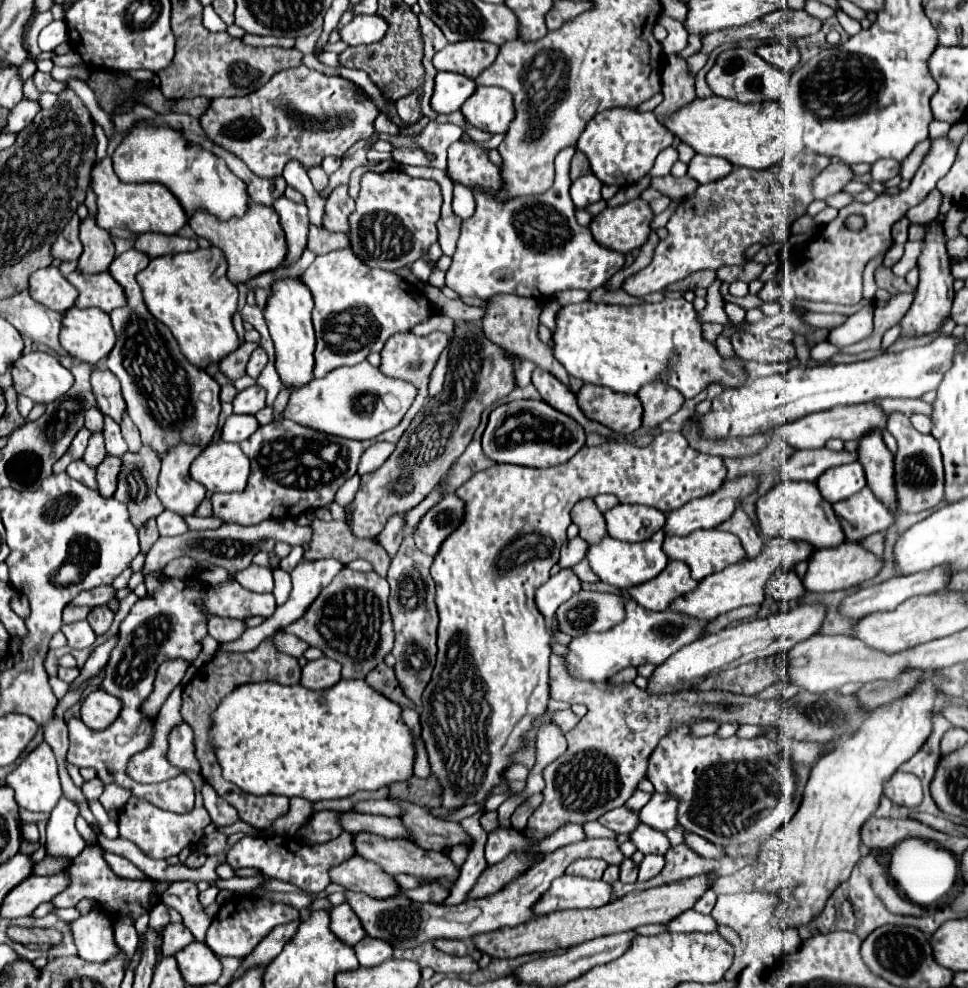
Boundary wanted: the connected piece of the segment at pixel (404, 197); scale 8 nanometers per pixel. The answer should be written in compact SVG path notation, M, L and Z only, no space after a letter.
M400 168L388 170L384 174L366 172L360 182L360 196L356 198L356 210L350 214L352 250L370 268L398 270L398 268L410 266L412 262L426 256L428 248L438 240L436 222L440 220L440 206L442 206L442 192L440 192L438 182L434 180L412 178L404 174Z

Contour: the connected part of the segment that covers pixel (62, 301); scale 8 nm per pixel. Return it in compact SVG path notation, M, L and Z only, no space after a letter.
M56 266L40 268L30 276L30 296L60 314L74 306L76 294L78 290L60 274Z

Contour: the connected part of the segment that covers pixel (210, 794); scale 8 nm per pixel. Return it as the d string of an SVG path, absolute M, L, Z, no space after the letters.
M208 782L202 788L202 796L204 796L204 806L216 826L230 826L238 820L236 808L232 808L228 802L224 802Z

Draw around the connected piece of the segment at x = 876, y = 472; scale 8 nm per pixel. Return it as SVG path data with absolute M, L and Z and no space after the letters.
M872 430L860 440L860 458L858 462L864 466L868 488L880 498L888 510L896 510L896 490L892 486L892 452L884 446L882 434Z

